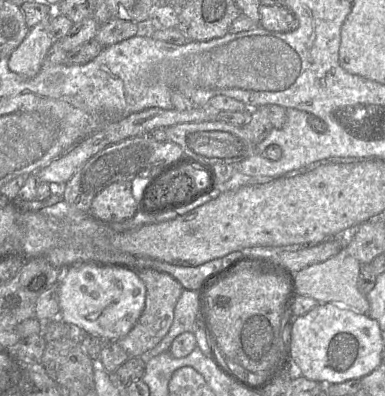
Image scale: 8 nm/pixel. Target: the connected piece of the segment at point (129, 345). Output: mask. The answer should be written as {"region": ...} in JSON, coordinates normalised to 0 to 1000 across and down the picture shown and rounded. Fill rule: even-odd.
{"region":[[[397,679],[348,682],[379,722],[379,758],[369,793],[343,833],[301,861],[338,902],[364,902],[400,879],[439,838],[452,811],[455,773],[478,732],[444,694]]]}

